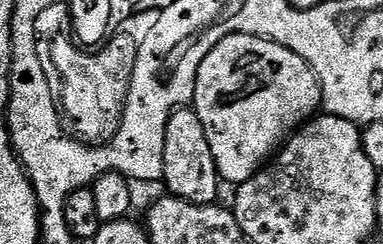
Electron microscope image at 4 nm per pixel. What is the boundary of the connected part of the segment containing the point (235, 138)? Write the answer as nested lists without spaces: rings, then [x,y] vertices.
[[[237,35],[227,36],[221,42],[217,42],[217,46],[213,46],[213,50],[209,50],[205,62],[201,62],[201,70],[197,70],[193,110],[197,114],[197,118],[201,118],[201,126],[205,126],[205,138],[209,142],[209,150],[213,150],[213,158],[219,171],[220,181],[227,183],[228,180],[231,186],[238,186],[249,178],[253,178],[255,173],[278,153],[284,141],[296,130],[302,128],[304,124],[308,123],[320,111],[322,102],[323,95],[321,94],[319,79],[317,78],[317,74],[313,74],[313,70],[305,62],[305,58],[293,54],[293,50],[289,50],[272,40],[266,40],[260,36]]]

